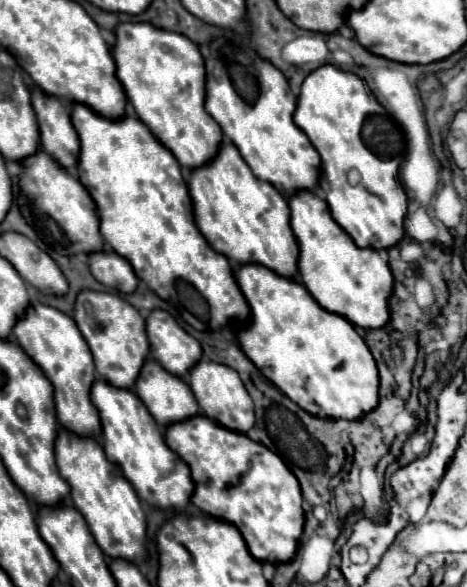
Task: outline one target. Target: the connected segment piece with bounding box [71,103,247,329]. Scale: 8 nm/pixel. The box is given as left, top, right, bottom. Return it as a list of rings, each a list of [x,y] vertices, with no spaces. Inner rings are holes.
[[[75,103],[71,111],[71,123],[81,141],[77,165],[79,181],[95,203],[105,243],[121,257],[127,257],[137,277],[165,301],[175,293],[175,281],[187,281],[189,285],[193,285],[209,305],[207,325],[211,329],[231,327],[231,321],[235,321],[235,317],[247,317],[247,301],[243,301],[243,293],[239,293],[239,285],[235,285],[235,277],[227,257],[217,253],[207,243],[193,221],[187,183],[173,153],[147,129],[147,125],[143,125],[143,121],[133,115],[107,119],[99,113],[93,113],[87,105]]]

